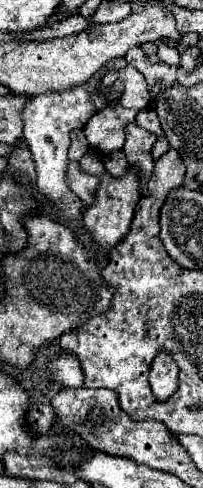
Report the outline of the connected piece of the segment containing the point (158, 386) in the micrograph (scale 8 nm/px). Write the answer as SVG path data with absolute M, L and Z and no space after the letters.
M169 352L153 360L149 382L157 400L167 400L177 390L177 364L169 358Z

